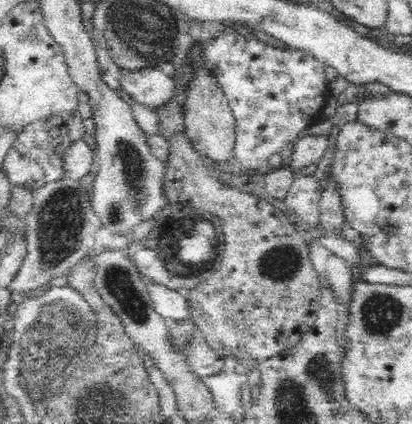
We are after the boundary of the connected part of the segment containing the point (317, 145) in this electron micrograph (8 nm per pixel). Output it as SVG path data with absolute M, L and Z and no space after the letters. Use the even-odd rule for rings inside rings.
M330 134L302 136L295 142L288 166L298 172L309 164L318 163L328 148Z

